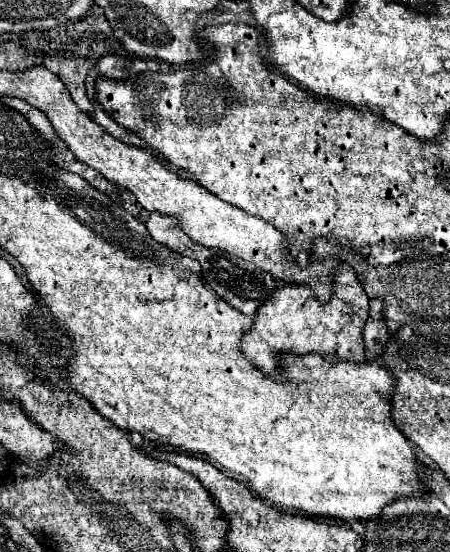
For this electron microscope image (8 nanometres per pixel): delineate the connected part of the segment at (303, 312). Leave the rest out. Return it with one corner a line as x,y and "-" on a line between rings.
341,262
333,268
333,276
327,278
325,272
319,272
319,264
301,268
301,274
307,278
299,286
279,288
255,314
253,328
243,338
243,354
265,374
277,376
277,356
283,354
309,354
317,352
327,360
353,360
365,362
365,342
363,328
369,318
369,296
365,294
357,272

